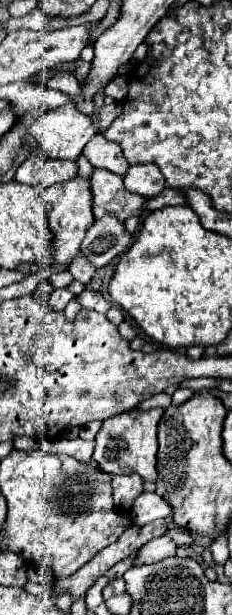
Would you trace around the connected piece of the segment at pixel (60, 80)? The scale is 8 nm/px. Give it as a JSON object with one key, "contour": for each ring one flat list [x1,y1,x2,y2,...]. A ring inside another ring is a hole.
{"contour":[[55,73,51,83,49,83,49,87,65,91,67,95,73,95,73,99,77,99,77,91,81,91,77,79,73,75,67,75,67,73]]}

